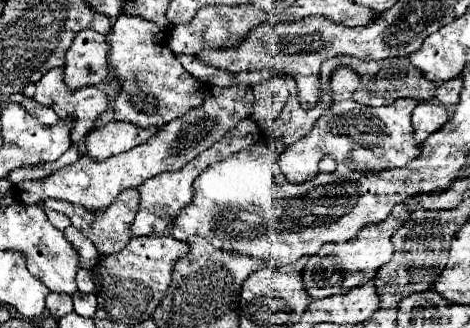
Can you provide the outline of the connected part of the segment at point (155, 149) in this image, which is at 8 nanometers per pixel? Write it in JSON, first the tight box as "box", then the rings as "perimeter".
{"box":[16,87,254,211],"perimeter":[[[208,87],[204,105],[190,109],[182,119],[166,123],[154,137],[150,137],[146,143],[108,157],[104,161],[94,161],[90,157],[80,157],[76,163],[66,165],[52,173],[46,179],[38,181],[24,181],[20,183],[16,191],[16,199],[22,205],[36,205],[48,197],[70,201],[76,205],[86,207],[88,211],[100,211],[106,209],[122,189],[138,189],[146,179],[164,173],[164,171],[180,171],[184,165],[188,165],[192,159],[196,159],[200,153],[210,149],[214,143],[218,143],[238,121],[246,119],[250,115],[254,103],[252,87]]]}

